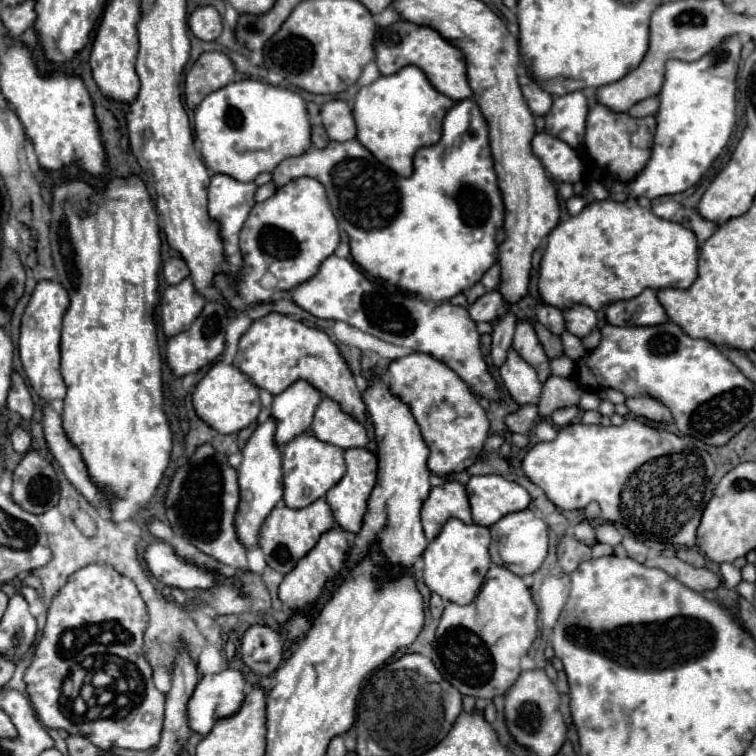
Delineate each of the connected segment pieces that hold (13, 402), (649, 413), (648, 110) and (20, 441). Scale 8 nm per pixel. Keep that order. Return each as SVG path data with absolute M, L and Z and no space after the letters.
M13 372L13 380L11 380L11 390L9 390L9 396L7 396L7 406L9 410L17 412L25 424L31 422L33 418L33 412L35 412L35 404L31 400L31 394L23 382L23 378L19 374Z
M649 394L635 396L635 398L627 398L625 404L627 404L627 408L635 416L645 416L645 418L655 420L655 422L671 422L673 420L669 408L663 402L659 402L653 396L649 396Z
M651 96L651 98L645 98L645 100L637 102L629 110L629 114L633 118L643 118L643 116L649 116L649 114L657 114L657 110L659 110L659 98L657 96Z
M17 426L13 432L11 432L11 444L15 448L15 452L19 454L25 454L29 448L31 448L31 434L23 428L23 426Z

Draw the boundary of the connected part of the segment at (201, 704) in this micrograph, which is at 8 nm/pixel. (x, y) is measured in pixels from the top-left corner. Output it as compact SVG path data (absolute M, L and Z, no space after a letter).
M227 668L221 674L201 678L189 700L189 728L205 736L217 720L237 714L243 700L245 680L241 672Z

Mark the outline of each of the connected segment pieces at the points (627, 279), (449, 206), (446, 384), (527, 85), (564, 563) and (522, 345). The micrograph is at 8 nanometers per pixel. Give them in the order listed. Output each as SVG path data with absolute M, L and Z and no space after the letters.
M603 200L591 202L581 214L571 216L551 230L547 236L545 254L539 266L539 294L541 302L555 308L569 308L575 304L601 310L605 304L629 300L645 288L689 288L697 278L697 242L695 234L677 222L661 220L651 210L641 206L627 206L623 202Z
M475 100L457 102L443 118L443 136L437 144L419 148L415 154L415 172L409 178L393 176L371 152L353 142L331 142L325 150L311 148L301 156L287 158L273 170L273 182L283 188L301 176L317 178L329 196L339 226L349 234L352 259L371 276L397 284L427 302L445 302L477 284L485 270L497 260L495 232L503 226L503 198L493 170L493 158L487 138L487 122Z
M409 354L389 364L383 380L391 394L411 408L427 442L427 466L433 474L449 476L463 472L477 460L489 432L489 420L477 396L473 396L471 388L451 368L429 354Z
M525 74L519 76L519 84L521 84L523 96L525 96L531 112L535 116L545 116L547 110L549 110L549 106L551 106L551 102L553 102L551 94L547 94L545 90L541 90L539 84L537 84L537 80L531 78L531 76L525 76Z
M565 536L561 542L559 542L559 548L557 548L557 562L559 566L571 574L581 562L589 560L589 548L583 546L581 542L573 540L571 536Z
M529 320L517 324L517 348L515 348L515 352L529 366L535 368L535 372L537 372L537 376L539 376L541 382L545 382L551 376L549 358L545 356L545 350L541 346L541 342L537 340L537 334L535 334L533 326L529 324Z

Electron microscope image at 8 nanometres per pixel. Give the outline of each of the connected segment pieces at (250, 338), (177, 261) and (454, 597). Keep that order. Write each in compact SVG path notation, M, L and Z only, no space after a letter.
M271 312L255 320L249 326L249 330L241 336L239 352L233 364L243 374L247 374L255 386L271 394L279 394L289 384L303 378L311 382L317 390L321 390L325 396L335 400L355 420L359 422L365 420L365 404L355 388L353 374L349 370L349 364L341 356L339 348L331 342L331 338L325 332L317 328L309 328L303 322L297 322L285 314Z
M173 256L163 264L163 276L167 284L177 284L189 276L189 268L181 256Z
M451 518L443 526L441 534L433 542L429 542L423 554L423 562L425 562L423 578L427 588L433 594L439 594L445 602L471 604L489 570L489 562L491 562L489 544L491 544L489 528L477 524L463 524L461 520Z

